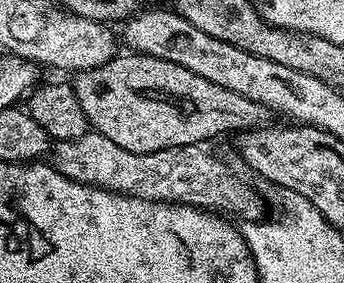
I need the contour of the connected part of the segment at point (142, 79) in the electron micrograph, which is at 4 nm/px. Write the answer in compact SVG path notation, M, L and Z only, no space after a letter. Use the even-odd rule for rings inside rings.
M134 51L118 54L105 64L84 69L72 80L88 126L134 154L149 154L175 146L198 145L233 130L258 129L274 122L275 114L256 103L210 83L180 64Z

